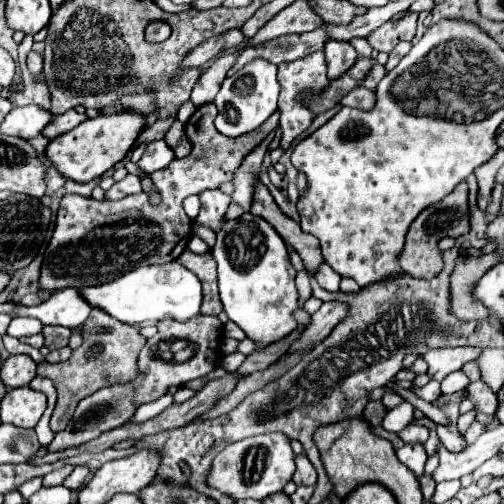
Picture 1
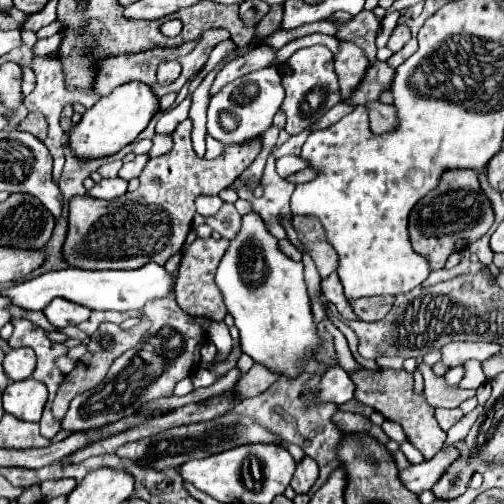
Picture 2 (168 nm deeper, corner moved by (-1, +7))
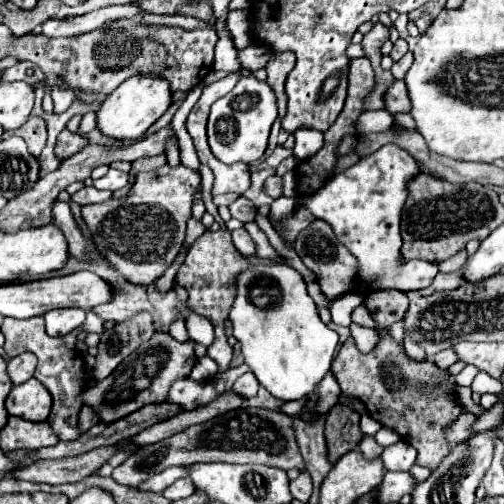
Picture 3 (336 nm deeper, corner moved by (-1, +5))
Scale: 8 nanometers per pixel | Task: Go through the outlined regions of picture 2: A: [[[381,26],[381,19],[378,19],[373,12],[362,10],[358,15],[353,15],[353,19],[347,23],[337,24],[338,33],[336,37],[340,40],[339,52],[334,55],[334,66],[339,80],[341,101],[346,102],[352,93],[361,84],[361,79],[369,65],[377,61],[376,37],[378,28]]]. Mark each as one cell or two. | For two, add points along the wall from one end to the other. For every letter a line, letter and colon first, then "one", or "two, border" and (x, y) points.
A: two, border (340, 41), (344, 40), (354, 43), (365, 54), (369, 64)

